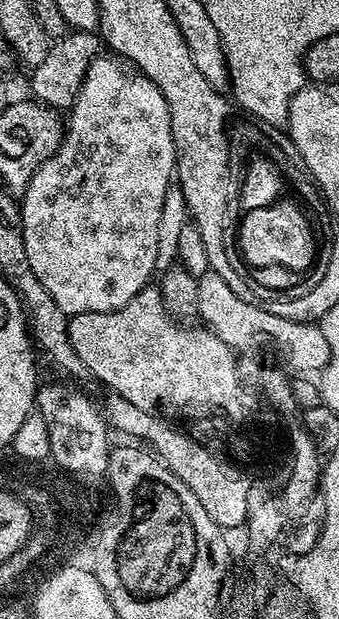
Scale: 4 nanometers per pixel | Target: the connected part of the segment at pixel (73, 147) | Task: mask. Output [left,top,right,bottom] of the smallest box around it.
[21,56,175,316]

